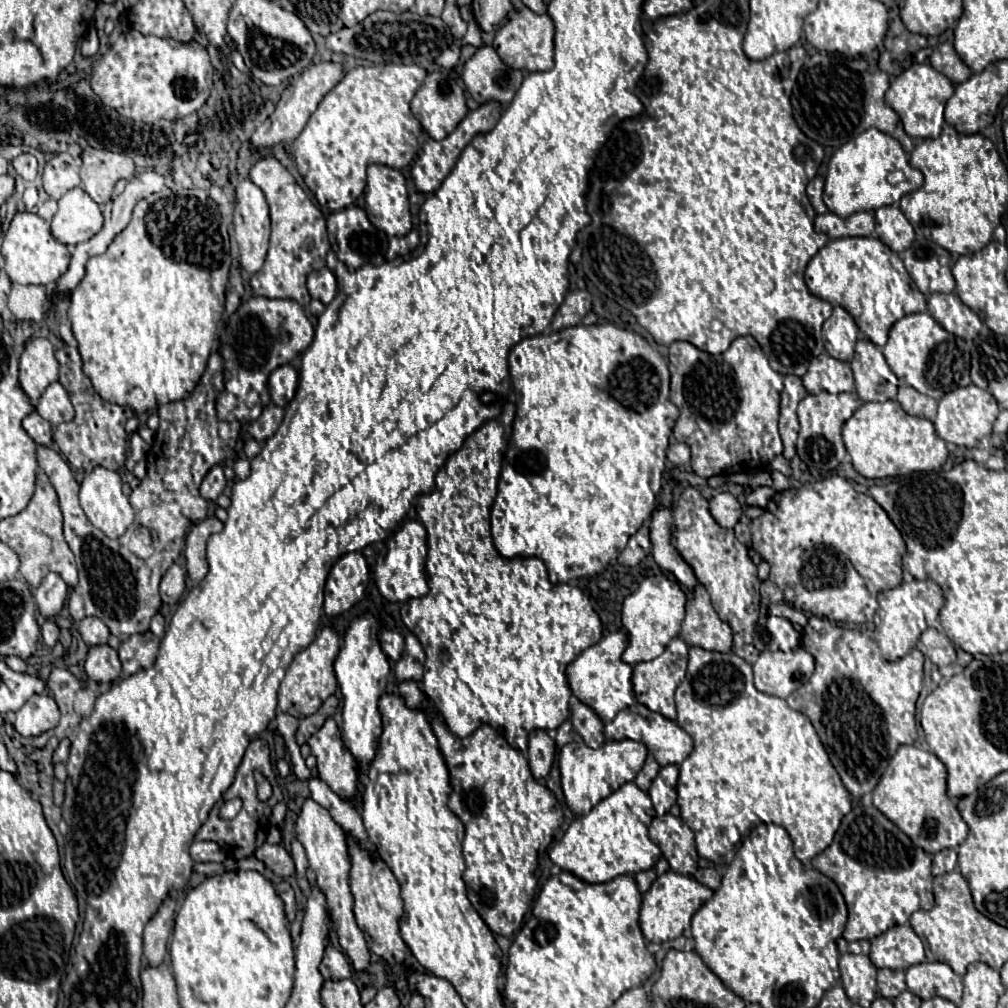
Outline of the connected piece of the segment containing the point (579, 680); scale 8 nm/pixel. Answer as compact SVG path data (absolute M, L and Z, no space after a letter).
M613 632L605 636L601 642L597 642L595 646L581 652L567 668L567 680L569 680L571 692L581 702L591 706L605 724L611 722L617 716L617 712L635 704L635 694L633 694L633 684L631 684L633 668L621 658L625 648L627 648L627 634Z

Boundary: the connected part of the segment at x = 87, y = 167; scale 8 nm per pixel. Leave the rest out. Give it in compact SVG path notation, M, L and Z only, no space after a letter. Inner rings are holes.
M85 148L81 160L81 188L97 204L105 204L111 200L111 192L117 180L131 178L135 174L135 164L125 154Z

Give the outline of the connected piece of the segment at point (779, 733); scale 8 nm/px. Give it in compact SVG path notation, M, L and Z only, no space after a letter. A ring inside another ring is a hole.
M691 646L687 676L675 692L675 704L677 724L689 732L695 742L693 752L679 766L677 804L681 808L681 818L695 832L699 856L715 864L729 864L743 837L760 822L783 826L789 832L795 856L801 862L809 862L833 842L843 816L851 810L851 794L845 790L837 770L829 762L809 718L791 710L785 700L759 692L753 686L749 662L733 652L705 652L703 648Z

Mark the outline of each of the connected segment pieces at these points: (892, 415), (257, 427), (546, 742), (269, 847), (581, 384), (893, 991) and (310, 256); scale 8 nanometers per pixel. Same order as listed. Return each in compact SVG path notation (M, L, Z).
M897 400L865 402L861 408L857 408L855 414L843 426L843 442L847 446L847 452L851 454L853 468L865 478L891 478L891 476L911 474L911 472L931 472L941 468L949 456L945 440L937 436L933 422L927 418L909 416Z
M269 404L269 406L263 410L263 414L249 424L249 434L251 434L257 442L265 442L267 438L271 438L271 436L275 434L277 426L281 424L281 420L283 420L283 408Z
M533 730L533 734L529 734L528 746L529 768L533 778L547 778L555 760L555 740L545 730Z
M265 842L255 852L255 858L261 860L269 870L273 870L273 874L277 874L281 878L295 876L295 862L293 862L291 854L281 844L267 844Z
M610 322L593 324L593 326L571 326L553 334L537 334L523 338L509 352L509 374L515 390L515 420L511 448L507 450L501 473L499 474L497 498L491 508L491 534L495 548L503 558L539 558L549 570L549 580L553 584L563 584L573 578L601 574L607 564L617 558L627 540L641 528L641 524L651 518L657 506L657 494L663 486L665 472L665 454L669 446L669 436L673 432L675 420L679 418L679 408L669 400L669 368L663 356L649 346L649 342L631 330L617 328Z
M883 968L883 970L877 972L877 986L879 986L879 994L881 994L883 998L893 1000L895 996L899 996L901 992L907 990L905 972L903 972L903 970Z
M275 158L259 160L251 168L249 178L265 192L265 198L271 208L271 246L269 246L263 268L257 274L253 274L249 280L253 294L265 296L265 298L289 298L299 302L301 306L309 306L311 296L309 296L305 278L309 272L325 266L327 248L319 244L319 242L329 244L325 216L307 198L307 194L301 190L295 178L281 166L279 160Z

